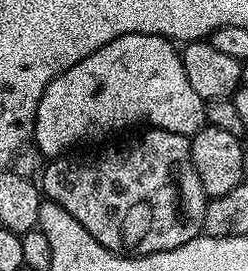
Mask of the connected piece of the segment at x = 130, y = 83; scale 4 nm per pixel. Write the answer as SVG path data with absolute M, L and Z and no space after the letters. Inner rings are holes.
M126 33L125 35L121 35L117 39L113 39L109 43L105 43L105 47L101 47L97 51L93 51L93 55L85 55L85 59L81 59L81 63L73 63L73 67L69 67L69 71L61 71L61 75L57 75L54 79L49 83L49 87L45 87L45 91L41 95L41 103L37 103L37 115L35 116L35 132L33 134L33 145L36 145L37 148L40 149L41 152L44 153L44 158L50 159L53 157L62 157L68 151L74 150L76 148L75 145L78 141L87 141L90 137L99 137L102 133L111 133L114 129L123 129L126 125L139 125L138 127L150 127L153 129L164 129L165 131L173 131L174 133L180 133L181 136L190 139L193 134L197 131L201 131L203 126L207 124L207 106L203 100L201 95L197 95L197 91L193 91L192 85L189 84L189 79L185 76L185 67L183 66L183 59L180 53L180 50L176 48L174 44L166 37L158 37L157 35L145 35L144 33Z

